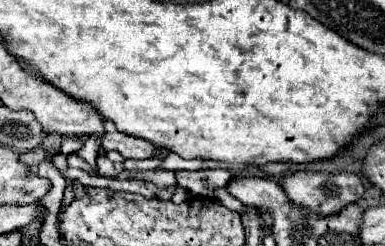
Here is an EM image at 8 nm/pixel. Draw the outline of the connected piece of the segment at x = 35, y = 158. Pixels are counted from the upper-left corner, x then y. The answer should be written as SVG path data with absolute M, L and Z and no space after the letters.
M39 148L37 150L35 150L34 152L27 152L24 154L21 154L19 156L19 159L22 163L32 167L32 168L37 168L37 166L39 165L39 163L41 163L41 161L44 161L46 159L46 155L45 155L45 151L43 148Z

